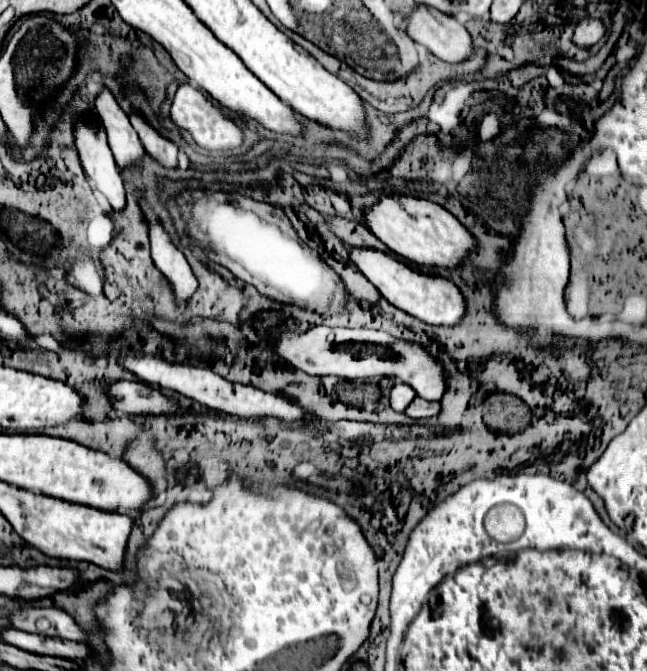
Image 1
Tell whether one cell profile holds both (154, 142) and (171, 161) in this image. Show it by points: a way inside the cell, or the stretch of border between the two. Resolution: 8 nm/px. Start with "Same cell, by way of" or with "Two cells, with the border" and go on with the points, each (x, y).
Same cell, by way of (167, 160)

